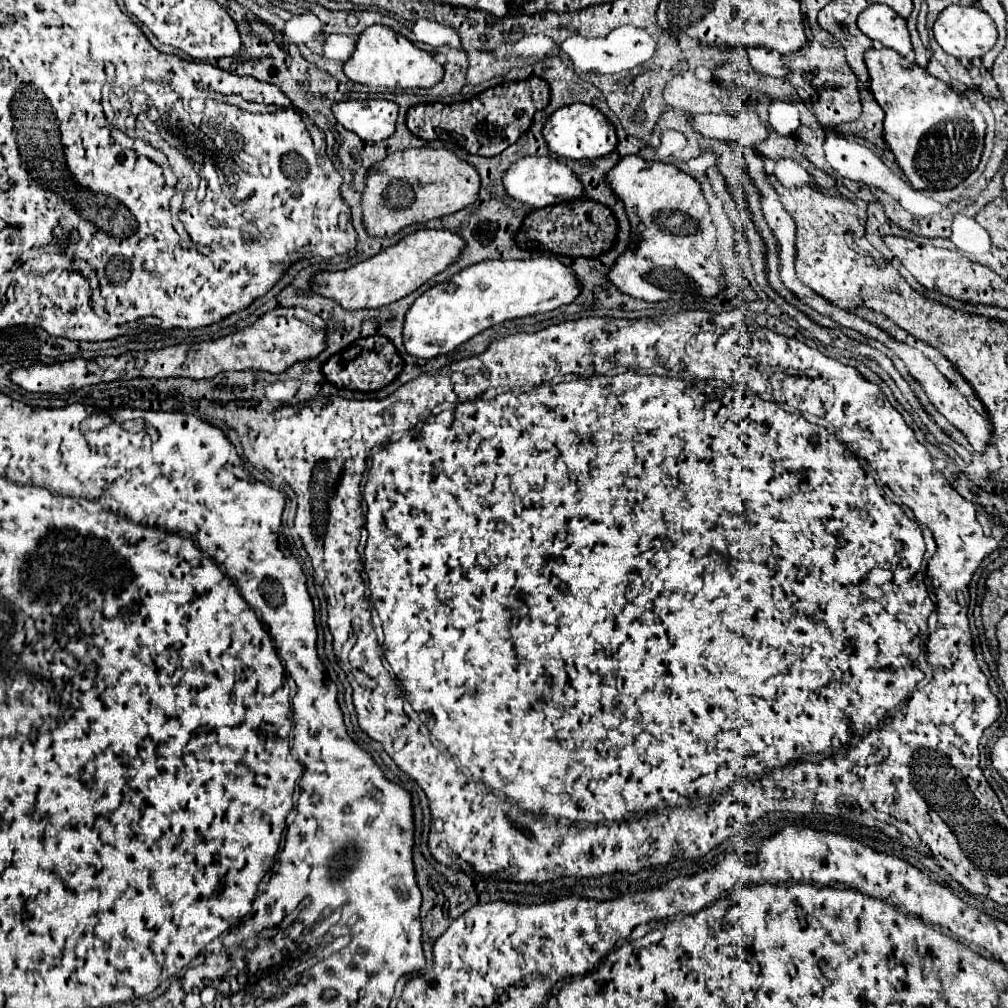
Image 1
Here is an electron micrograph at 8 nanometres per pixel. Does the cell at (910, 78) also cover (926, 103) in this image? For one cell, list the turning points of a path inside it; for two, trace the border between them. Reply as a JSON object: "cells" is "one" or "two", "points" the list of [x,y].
{"cells":"one","points":[[918,91]]}

